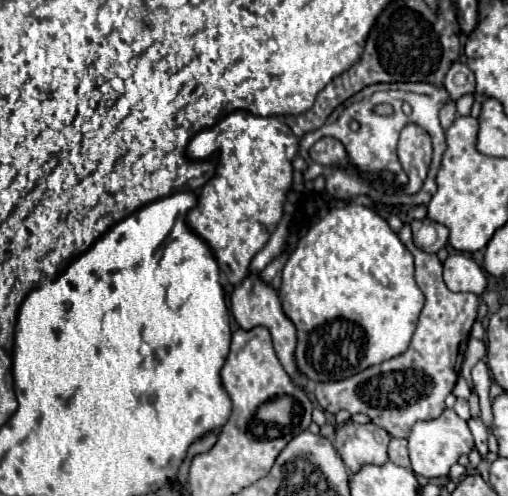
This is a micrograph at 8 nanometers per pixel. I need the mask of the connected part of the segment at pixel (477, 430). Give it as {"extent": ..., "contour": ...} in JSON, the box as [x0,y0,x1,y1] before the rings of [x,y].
{"extent":[468,418,488,456],"contour":[[[470,418],[470,420],[468,420],[468,426],[470,426],[470,432],[472,432],[472,436],[474,436],[474,444],[476,444],[480,456],[486,456],[486,454],[488,454],[488,444],[486,444],[488,432],[486,432],[484,422],[482,422],[480,418]]]}

